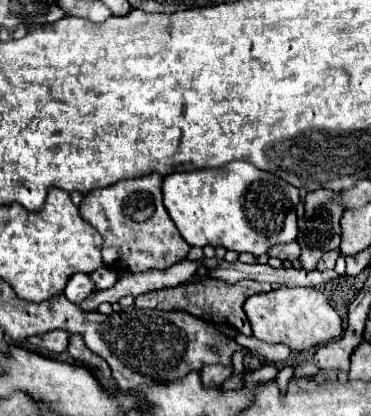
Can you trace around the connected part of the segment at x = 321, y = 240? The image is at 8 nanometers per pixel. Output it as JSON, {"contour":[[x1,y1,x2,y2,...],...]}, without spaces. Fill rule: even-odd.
{"contour":[[315,190,315,192,309,192,305,196,305,212,301,214,299,218,299,236,297,236,297,242,301,246,301,266,303,270,315,270,317,268,317,262,321,260,321,256,329,250,335,250,339,248,341,244,341,216,343,216,343,210,345,206,341,202,337,202,337,192,333,190]]}

